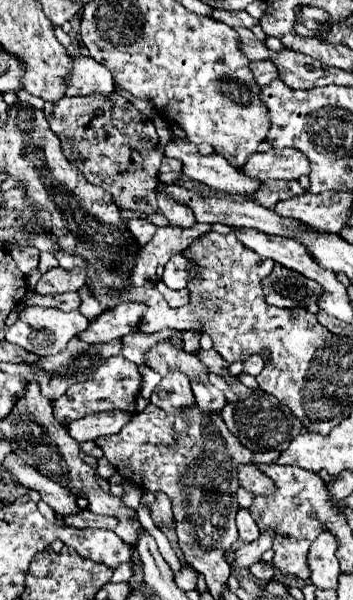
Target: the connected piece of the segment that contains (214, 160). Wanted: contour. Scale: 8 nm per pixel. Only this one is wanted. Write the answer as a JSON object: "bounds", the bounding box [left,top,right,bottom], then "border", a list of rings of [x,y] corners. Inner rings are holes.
{"bounds":[166,137,262,195],"border":[[[174,137],[170,145],[166,145],[166,155],[176,157],[184,161],[184,175],[206,183],[208,187],[224,193],[236,193],[236,195],[256,195],[262,187],[262,181],[250,179],[248,175],[242,175],[242,171],[234,169],[224,157],[212,153],[208,157],[202,157],[196,151],[196,145],[184,139]]]}

